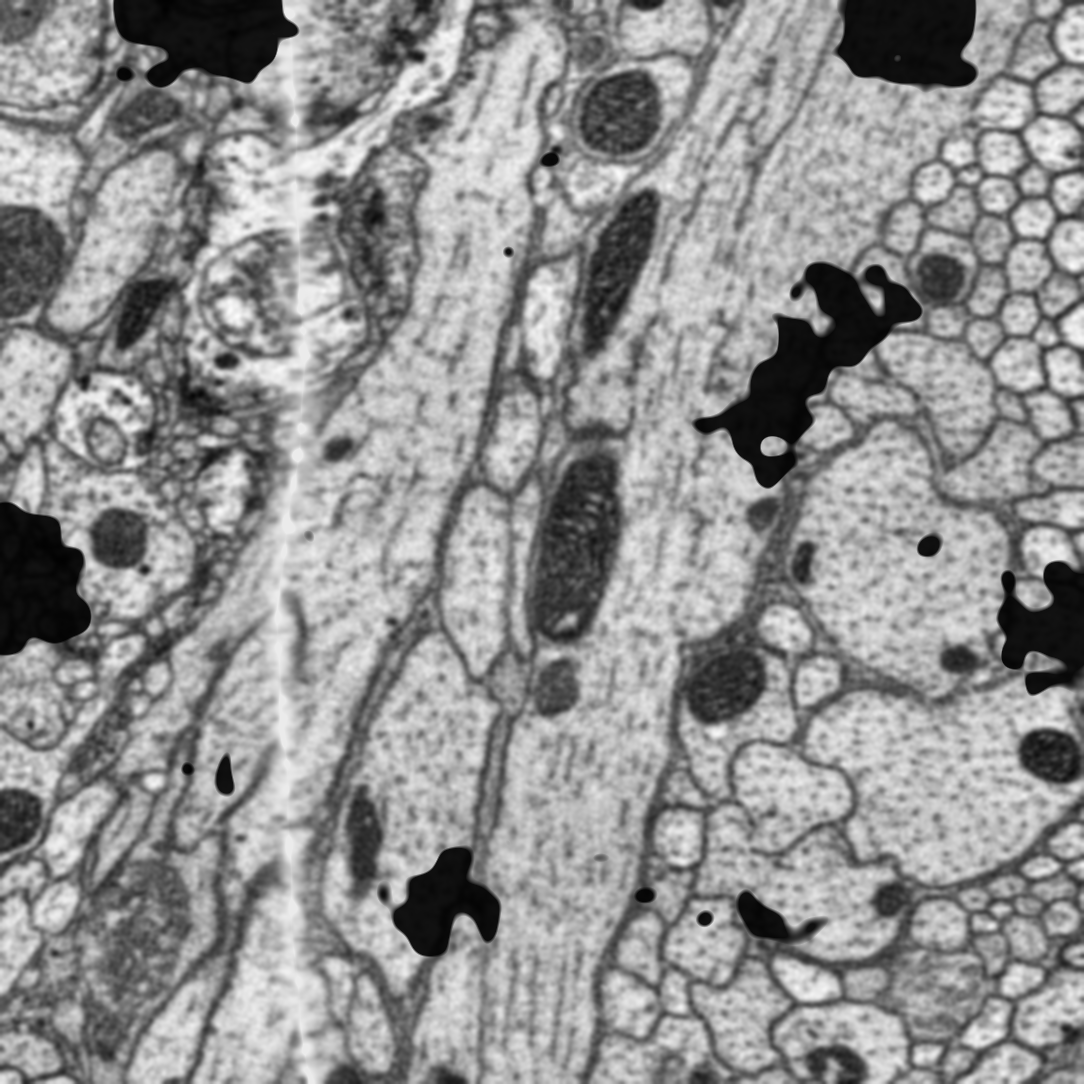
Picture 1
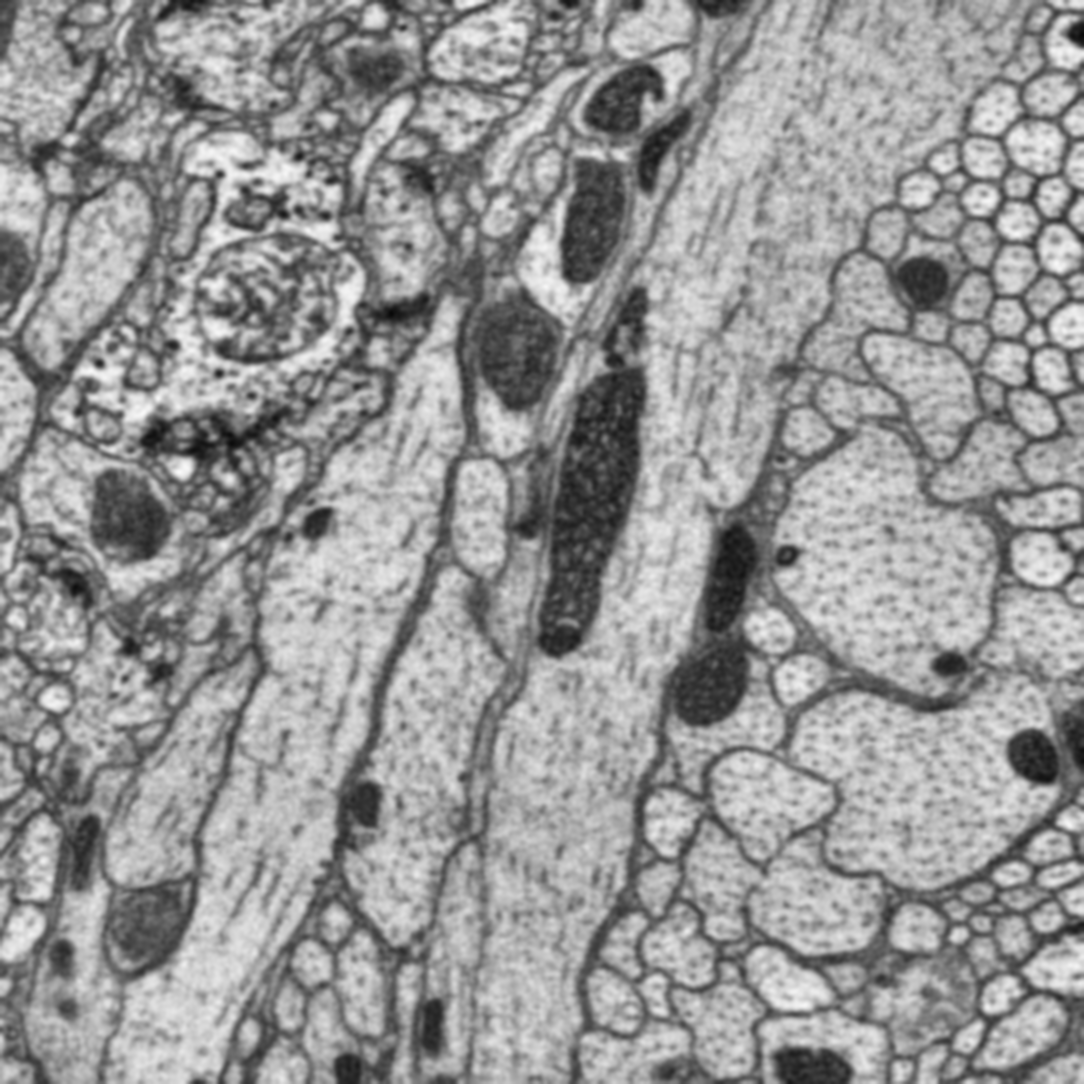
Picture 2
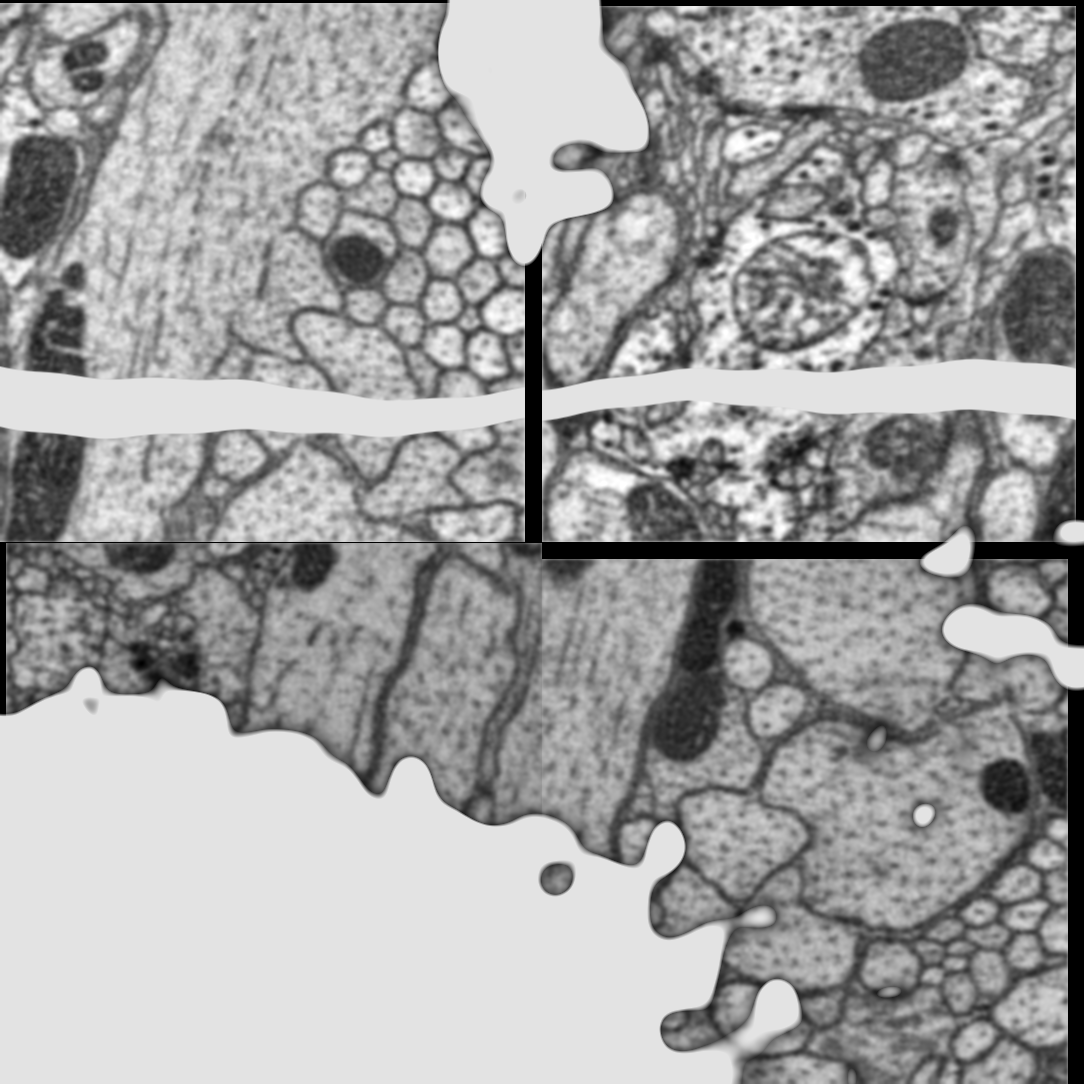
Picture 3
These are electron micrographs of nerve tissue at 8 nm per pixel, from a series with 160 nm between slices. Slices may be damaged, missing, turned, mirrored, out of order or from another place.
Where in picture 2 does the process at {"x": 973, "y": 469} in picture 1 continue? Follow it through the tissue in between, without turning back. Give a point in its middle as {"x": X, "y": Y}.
{"x": 985, "y": 467}

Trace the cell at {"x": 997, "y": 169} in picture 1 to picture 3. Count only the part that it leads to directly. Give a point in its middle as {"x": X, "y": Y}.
{"x": 415, "y": 134}

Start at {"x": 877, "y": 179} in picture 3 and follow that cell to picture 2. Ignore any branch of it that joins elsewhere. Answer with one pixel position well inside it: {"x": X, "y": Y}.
{"x": 390, "y": 122}

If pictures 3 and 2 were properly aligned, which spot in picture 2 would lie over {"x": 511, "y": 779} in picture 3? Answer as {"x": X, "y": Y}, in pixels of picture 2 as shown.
{"x": 506, "y": 757}

